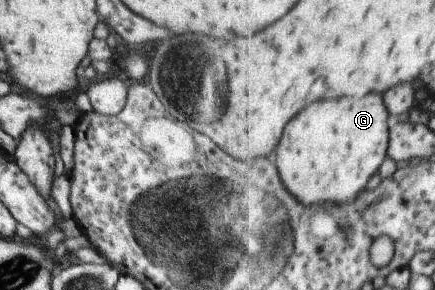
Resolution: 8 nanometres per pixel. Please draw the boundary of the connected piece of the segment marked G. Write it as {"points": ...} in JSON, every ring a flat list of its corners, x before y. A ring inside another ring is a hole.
{"points":[[378,92,366,94,362,100,336,96,310,104,300,116,288,122,284,140,280,140,276,162,281,179,289,192,308,206,356,200,389,154,392,122,384,98]]}

